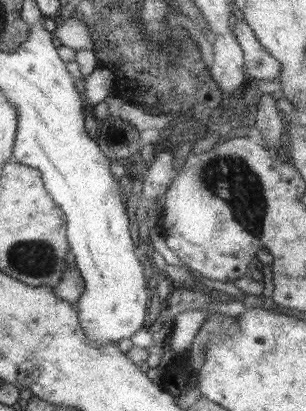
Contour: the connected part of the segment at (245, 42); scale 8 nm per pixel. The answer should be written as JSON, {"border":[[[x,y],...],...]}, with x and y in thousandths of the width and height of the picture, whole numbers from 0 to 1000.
{"border":[[[761,44],[755,71],[768,102],[791,119],[797,178],[827,192],[876,192],[892,195],[912,182],[912,151],[859,114],[846,112],[846,102],[833,97],[833,88],[814,66],[797,56],[797,49]]]}

